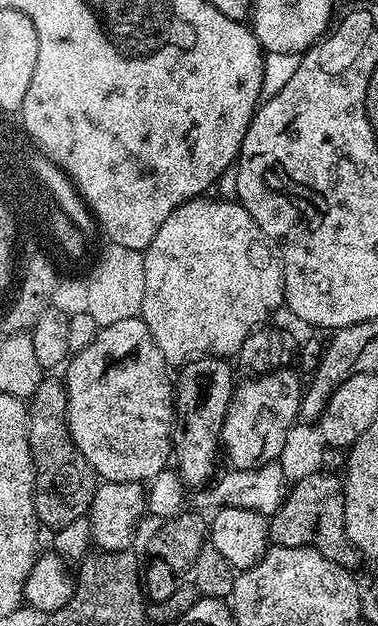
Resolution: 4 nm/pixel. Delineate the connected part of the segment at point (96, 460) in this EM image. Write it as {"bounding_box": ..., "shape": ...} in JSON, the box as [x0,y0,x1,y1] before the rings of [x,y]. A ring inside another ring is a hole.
{"bounding_box":[66,315,175,484],"shape":[[[142,315],[100,328],[97,338],[93,338],[85,350],[74,353],[66,368],[69,434],[96,477],[103,482],[143,484],[164,472],[173,456],[175,390],[172,373],[167,373],[169,366],[161,350],[157,350],[157,342],[153,342],[153,334],[149,334]]]}

